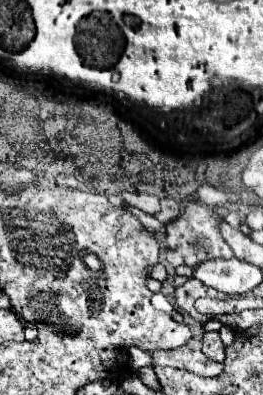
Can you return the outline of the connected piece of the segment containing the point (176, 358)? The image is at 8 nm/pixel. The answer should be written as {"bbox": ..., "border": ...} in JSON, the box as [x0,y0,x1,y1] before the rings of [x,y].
{"bbox":[151,338,223,376],"border":[[[191,338],[179,350],[155,350],[151,352],[153,366],[173,366],[181,370],[189,370],[199,376],[217,376],[223,372],[223,364],[207,360],[201,352],[201,340]]]}

